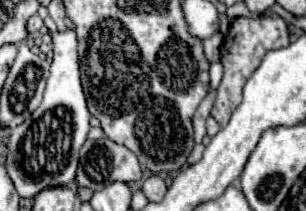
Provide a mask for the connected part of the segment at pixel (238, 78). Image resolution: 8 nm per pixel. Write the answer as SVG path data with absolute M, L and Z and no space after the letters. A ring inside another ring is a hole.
M235 17L229 27L229 35L225 37L223 49L221 49L221 63L223 63L223 79L217 91L215 105L211 109L211 117L225 127L229 123L231 113L241 103L241 91L245 81L253 75L253 71L259 67L263 55L273 49L281 49L289 45L289 31L281 17Z

